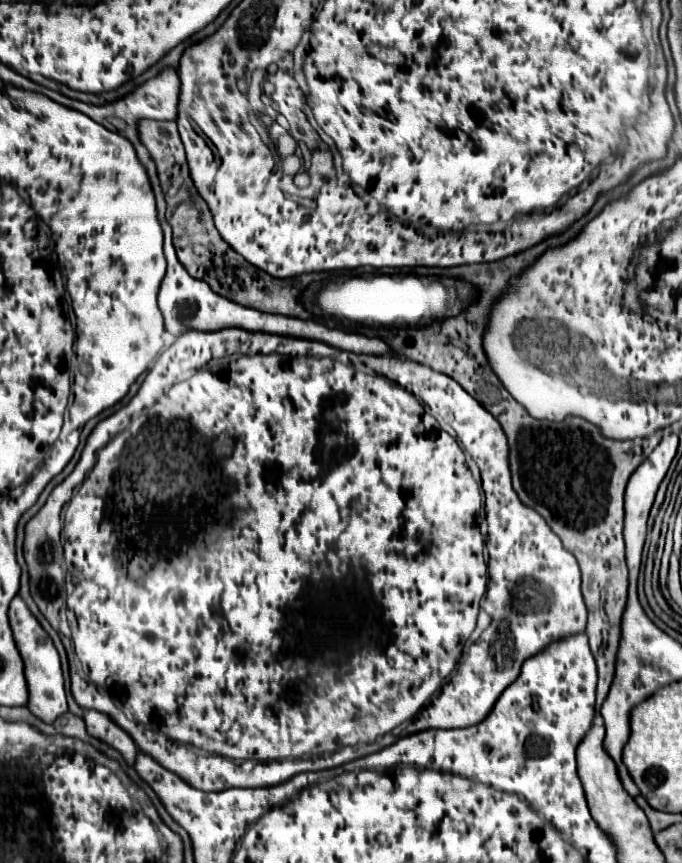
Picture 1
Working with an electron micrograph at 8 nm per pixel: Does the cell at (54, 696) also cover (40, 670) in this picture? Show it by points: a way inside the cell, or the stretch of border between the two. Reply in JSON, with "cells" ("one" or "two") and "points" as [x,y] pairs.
{"cells":"one","points":[[50,684]]}

